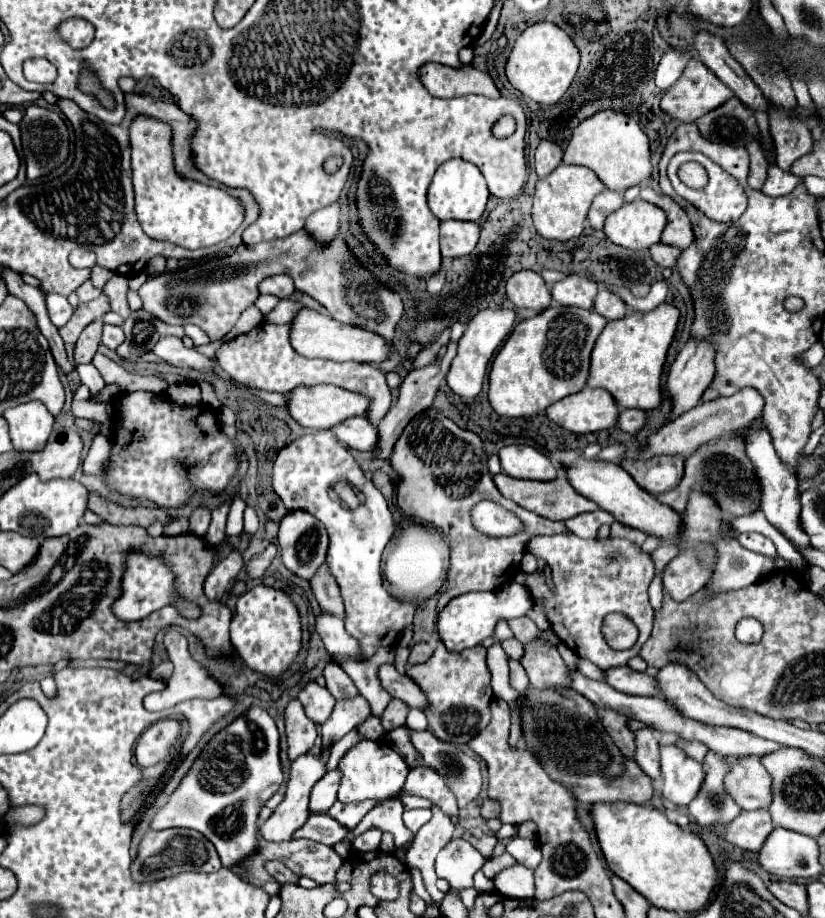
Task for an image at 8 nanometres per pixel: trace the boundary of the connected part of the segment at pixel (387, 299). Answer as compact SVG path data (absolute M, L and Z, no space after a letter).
M304 229L276 239L272 243L258 245L238 245L234 255L208 261L204 265L196 265L188 271L164 273L158 277L150 277L140 289L144 309L158 319L164 319L170 325L198 325L212 341L220 341L238 321L242 311L256 303L258 285L262 279L288 273L296 289L308 293L316 301L320 301L334 319L346 325L362 327L372 333L382 335L384 339L394 339L396 323L404 313L402 295L392 291L388 285L380 283L374 273L370 273L348 249L346 241L336 235L332 243L322 245L312 239Z

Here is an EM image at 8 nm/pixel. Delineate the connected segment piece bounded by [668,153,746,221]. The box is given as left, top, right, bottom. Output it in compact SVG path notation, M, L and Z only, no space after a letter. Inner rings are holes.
M696 153L674 155L672 161L670 161L670 165L668 165L668 177L670 177L672 187L676 189L676 193L678 193L680 197L684 197L686 201L690 201L694 207L698 207L706 217L710 217L710 219L714 219L714 221L734 221L734 219L738 219L738 217L744 213L744 209L746 209L746 193L744 193L744 189L740 187L740 183L738 183L732 175L728 175L722 167L718 167L714 161L710 161L710 159L704 157L704 155L696 155ZM686 161L696 161L696 163L700 163L700 165L706 169L706 173L708 173L708 185L706 185L704 189L690 189L690 187L686 187L686 185L678 179L678 169L680 169L680 165L686 163Z

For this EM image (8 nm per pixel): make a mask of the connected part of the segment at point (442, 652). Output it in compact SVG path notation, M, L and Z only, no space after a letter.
M442 643L434 655L422 663L406 669L406 675L428 695L428 729L442 741L468 743L478 731L490 723L490 701L494 697L490 687L490 671L486 665L486 649L472 647L462 653L448 651Z

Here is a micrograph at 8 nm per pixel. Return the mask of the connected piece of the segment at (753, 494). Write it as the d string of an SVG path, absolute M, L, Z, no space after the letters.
M738 435L720 437L718 441L702 445L700 451L696 451L692 457L686 459L686 471L684 471L682 481L672 491L656 495L656 499L660 503L672 507L676 513L680 513L686 507L690 489L700 489L700 491L712 495L720 503L722 511L728 511L734 517L748 515L758 509L758 497L760 497L758 481L754 477L754 467L744 453L744 443Z

